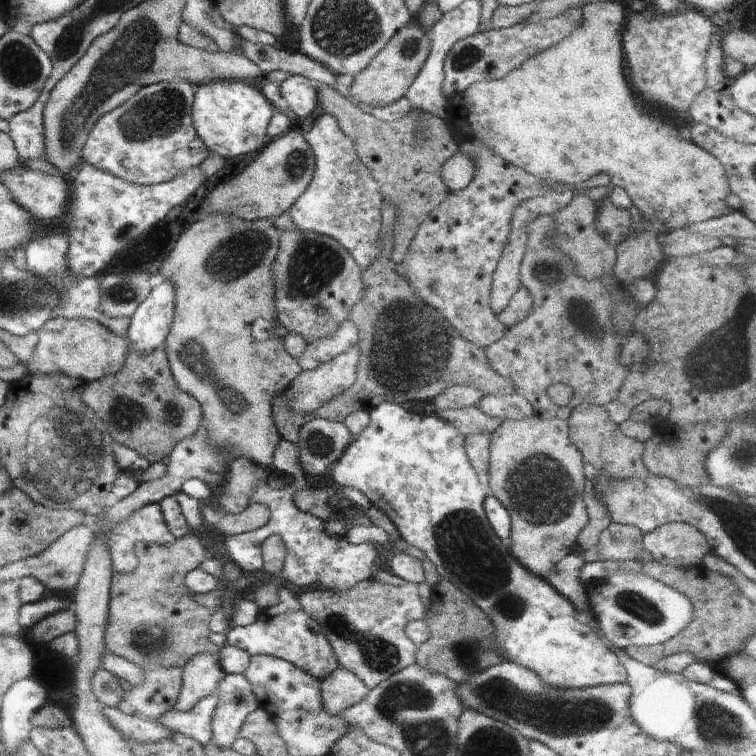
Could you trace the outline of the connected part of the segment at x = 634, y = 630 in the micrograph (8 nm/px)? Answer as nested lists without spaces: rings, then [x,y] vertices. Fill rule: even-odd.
[[[627,567],[608,573],[602,579],[591,580],[585,591],[603,634],[612,645],[623,649],[633,644],[662,644],[693,620],[692,602],[688,596],[643,572],[630,572]]]

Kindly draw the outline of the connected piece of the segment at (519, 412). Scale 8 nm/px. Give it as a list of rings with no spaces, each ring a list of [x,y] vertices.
[[[520,394],[484,395],[476,404],[491,417],[500,420],[524,420],[535,414],[533,406]]]

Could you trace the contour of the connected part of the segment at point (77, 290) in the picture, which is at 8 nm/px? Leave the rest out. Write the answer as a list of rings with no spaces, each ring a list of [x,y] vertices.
[[[56,228],[50,230],[48,235],[34,239],[24,248],[26,256],[26,270],[33,277],[39,279],[48,289],[55,289],[59,293],[57,303],[51,308],[52,317],[64,317],[69,319],[94,319],[103,327],[116,334],[127,336],[129,318],[118,317],[109,319],[99,309],[99,284],[94,277],[81,277],[69,267],[69,234],[66,230]]]

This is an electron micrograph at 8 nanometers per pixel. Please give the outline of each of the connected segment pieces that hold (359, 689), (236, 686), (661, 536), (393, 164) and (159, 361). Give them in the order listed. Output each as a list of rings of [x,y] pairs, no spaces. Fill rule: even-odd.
[[[340,666],[321,680],[320,690],[324,708],[331,715],[340,715],[371,691],[357,676]]]
[[[225,673],[217,686],[218,706],[212,717],[214,742],[221,750],[231,748],[245,718],[259,707],[251,684],[244,675]]]
[[[666,523],[643,535],[643,548],[660,565],[700,565],[709,550],[704,533],[688,523]]]
[[[320,87],[318,94],[318,104],[338,121],[342,132],[353,140],[362,164],[371,172],[374,182],[380,184],[383,202],[388,201],[399,210],[395,222],[396,246],[391,252],[391,261],[398,266],[405,259],[420,223],[450,193],[442,180],[441,170],[445,162],[459,151],[460,141],[452,136],[443,119],[424,114],[419,109],[412,109],[394,122],[381,121],[360,110],[335,88]],[[418,125],[423,128],[420,137],[415,135]]]
[[[129,346],[124,366],[119,372],[85,384],[81,399],[105,424],[115,445],[124,445],[135,450],[151,464],[161,462],[164,456],[168,456],[173,451],[176,444],[182,439],[191,437],[204,426],[201,404],[196,398],[182,392],[177,387],[164,348],[158,348],[150,354],[142,355]]]

